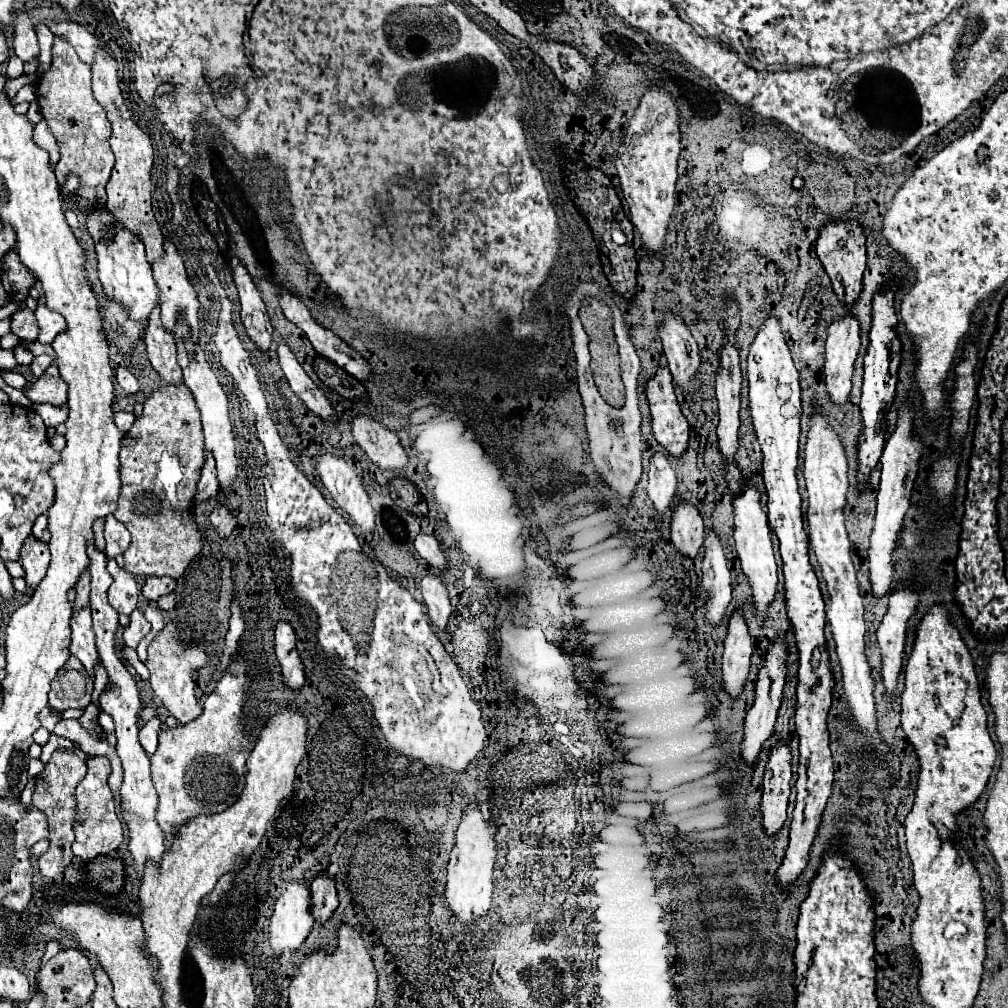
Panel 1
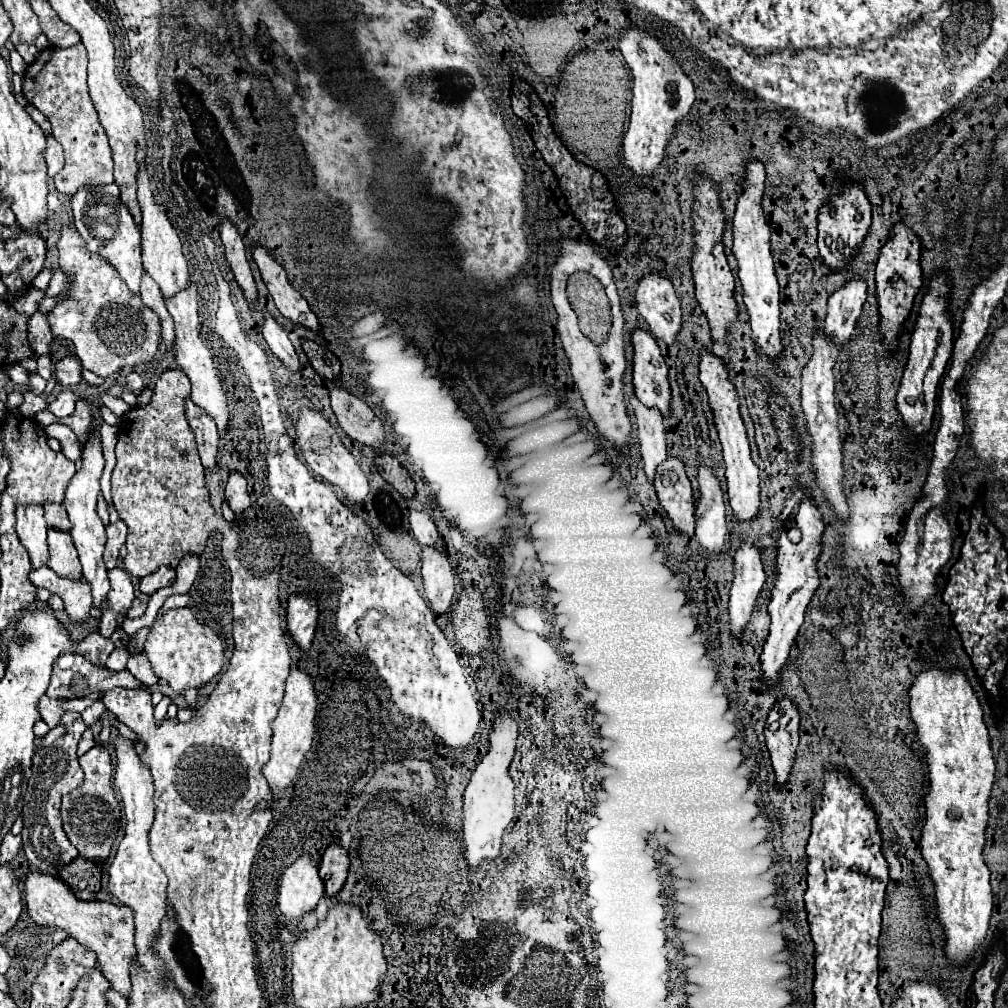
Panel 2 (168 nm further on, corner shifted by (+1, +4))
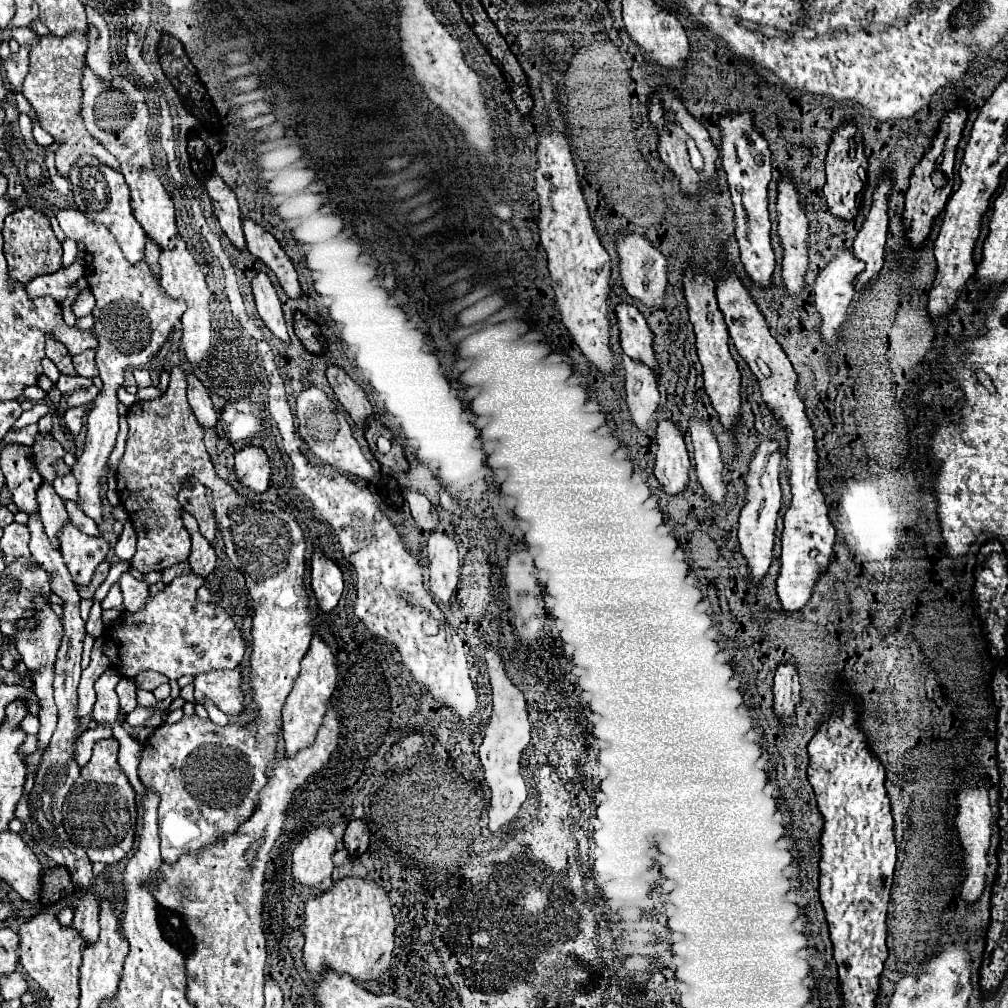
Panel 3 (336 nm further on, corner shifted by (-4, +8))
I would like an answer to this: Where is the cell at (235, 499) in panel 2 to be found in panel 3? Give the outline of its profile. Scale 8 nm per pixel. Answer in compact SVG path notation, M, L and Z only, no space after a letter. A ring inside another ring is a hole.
M244 446L236 452L236 476L238 480L254 492L264 492L270 484L272 468L264 448Z

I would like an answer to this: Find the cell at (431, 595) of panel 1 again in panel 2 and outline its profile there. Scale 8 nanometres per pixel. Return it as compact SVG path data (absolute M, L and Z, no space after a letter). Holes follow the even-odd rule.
M423 548L423 588L425 588L425 598L429 600L431 608L437 614L443 614L451 606L453 598L453 570L449 564L449 558L445 552L439 552L435 548Z

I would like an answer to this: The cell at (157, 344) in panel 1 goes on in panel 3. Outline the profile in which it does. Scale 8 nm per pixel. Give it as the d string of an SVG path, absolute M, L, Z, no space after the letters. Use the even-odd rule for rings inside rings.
M146 236L146 250L144 250L144 256L146 256L146 262L150 262L150 268L160 276L160 266L158 266L158 256L160 256L160 248L158 244Z

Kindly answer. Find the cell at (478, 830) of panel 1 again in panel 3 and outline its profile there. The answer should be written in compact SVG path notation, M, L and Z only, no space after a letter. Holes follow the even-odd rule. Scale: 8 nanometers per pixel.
M488 644L484 658L488 664L488 676L492 686L492 716L486 726L484 740L480 744L480 760L484 768L484 784L490 788L492 794L488 810L488 828L490 832L498 832L506 822L514 820L522 802L526 800L526 786L520 776L520 754L530 742L530 722L526 712L526 698L508 678L506 668L502 664L502 656L494 650L494 646Z

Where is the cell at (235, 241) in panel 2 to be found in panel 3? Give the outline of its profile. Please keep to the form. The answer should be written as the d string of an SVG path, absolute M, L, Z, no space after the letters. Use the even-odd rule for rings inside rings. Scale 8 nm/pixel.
M210 176L206 180L206 190L208 190L210 198L212 198L214 214L216 214L218 222L220 222L222 230L236 244L238 250L246 250L236 194L226 186L226 182L220 176Z

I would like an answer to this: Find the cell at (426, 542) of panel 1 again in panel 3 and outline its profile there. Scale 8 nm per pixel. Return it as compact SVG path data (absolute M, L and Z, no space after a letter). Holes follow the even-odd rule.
M406 492L406 500L410 504L410 512L412 512L412 518L416 520L416 524L422 528L422 530L436 530L438 526L438 514L434 510L434 506L430 504L430 500L420 494L420 492Z

